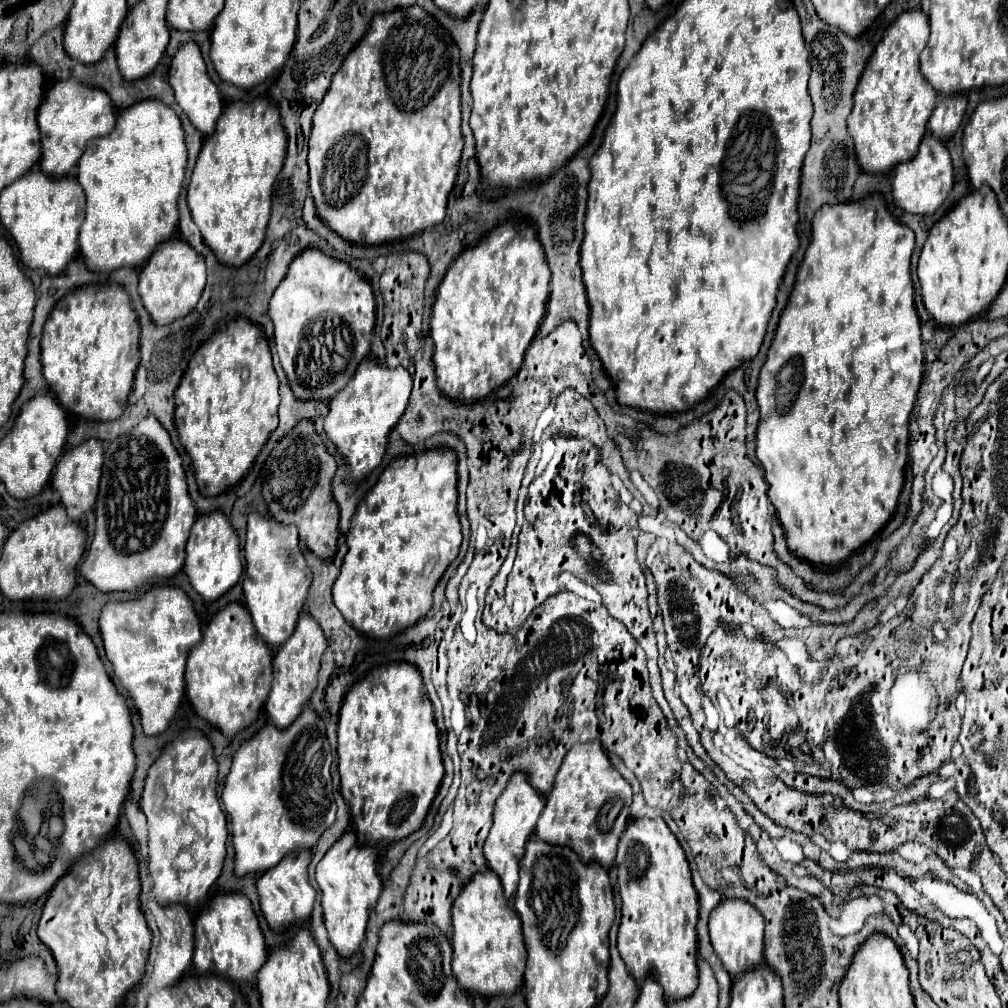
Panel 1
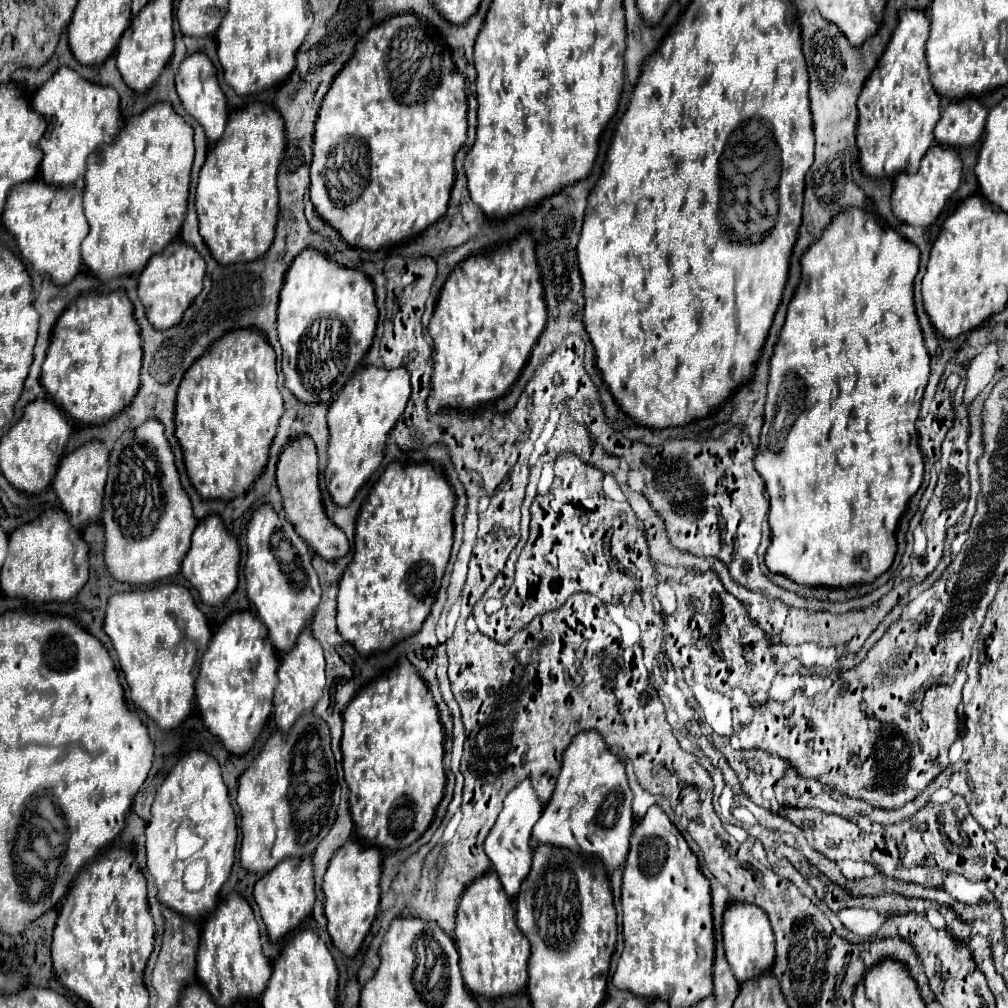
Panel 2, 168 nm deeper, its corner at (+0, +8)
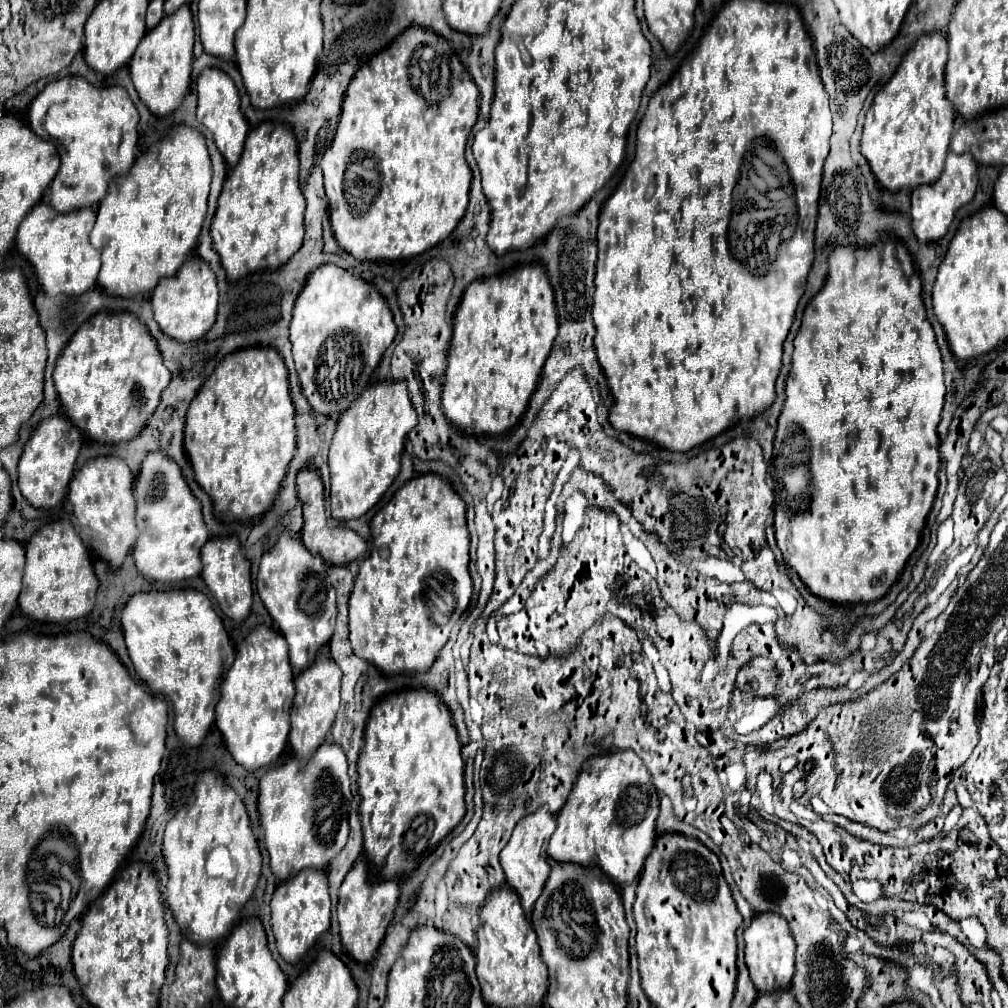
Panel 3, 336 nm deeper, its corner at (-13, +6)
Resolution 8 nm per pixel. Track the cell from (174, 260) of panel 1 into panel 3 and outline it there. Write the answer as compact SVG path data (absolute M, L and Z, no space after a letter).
M191 256L173 278L163 278L159 286L153 290L151 306L155 312L155 320L163 334L177 342L197 340L211 330L217 316L219 304L219 290L213 270L197 256Z

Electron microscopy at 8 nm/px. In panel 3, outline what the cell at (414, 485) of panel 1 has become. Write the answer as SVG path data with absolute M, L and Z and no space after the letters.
M415 476L373 517L371 536L371 552L349 596L351 646L359 658L369 660L387 676L401 672L425 674L447 644L451 628L461 618L461 602L471 602L473 596L465 502L441 476Z

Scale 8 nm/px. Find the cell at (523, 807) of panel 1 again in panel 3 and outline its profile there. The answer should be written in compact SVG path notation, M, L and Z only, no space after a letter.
M539 808L535 814L517 822L511 840L507 842L507 846L501 852L501 866L505 870L507 884L511 886L511 890L515 890L519 894L525 914L531 914L533 904L539 898L539 894L543 892L543 886L549 878L551 864L547 858L547 846L549 846L549 840L553 836L555 828L557 828L555 816L549 814L547 808Z

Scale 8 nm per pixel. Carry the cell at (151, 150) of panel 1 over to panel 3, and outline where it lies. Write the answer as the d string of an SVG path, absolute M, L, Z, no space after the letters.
M175 126L169 136L165 136L157 146L141 153L131 168L131 174L123 178L113 178L107 198L99 204L97 222L91 230L91 244L101 252L101 272L99 286L117 298L135 298L139 294L153 292L157 282L167 274L175 274L179 266L193 254L197 238L207 212L211 184L211 162L201 132L189 126Z

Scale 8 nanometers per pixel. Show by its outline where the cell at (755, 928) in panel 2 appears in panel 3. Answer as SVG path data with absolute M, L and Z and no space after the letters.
M773 912L755 914L755 918L751 920L743 936L745 936L745 962L749 968L751 980L755 982L755 988L761 994L789 988L795 976L795 948L797 946L787 926L787 920Z

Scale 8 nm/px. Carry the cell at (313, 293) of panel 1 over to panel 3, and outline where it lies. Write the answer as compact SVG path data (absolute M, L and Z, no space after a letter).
M335 264L319 266L299 294L291 320L291 344L301 392L315 414L341 416L371 382L383 352L397 334L383 296L363 278Z

